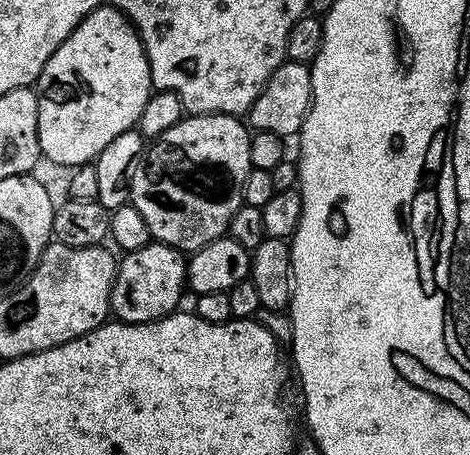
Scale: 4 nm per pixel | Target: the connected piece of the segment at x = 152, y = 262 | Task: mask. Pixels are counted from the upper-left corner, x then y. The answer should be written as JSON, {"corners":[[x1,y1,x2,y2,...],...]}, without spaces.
{"corners":[[156,240,132,253,123,253,111,288,111,313,120,321,136,325,156,321,176,312,180,308,183,289,185,293,188,288,187,262,184,250]]}

